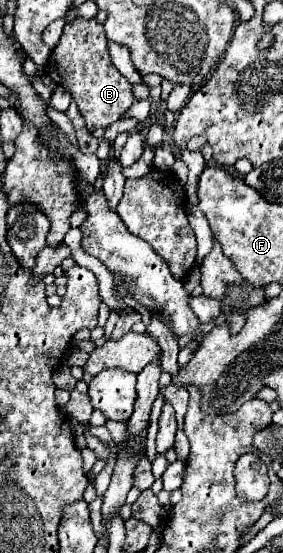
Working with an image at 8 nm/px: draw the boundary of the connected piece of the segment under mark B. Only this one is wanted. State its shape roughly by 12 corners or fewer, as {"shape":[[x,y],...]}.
{"shape":[[74,18],[46,72],[88,132],[120,120],[132,84],[110,62],[104,26]]}

